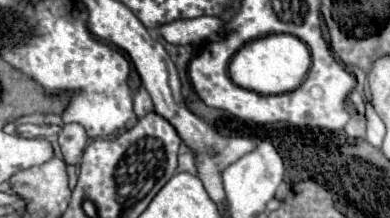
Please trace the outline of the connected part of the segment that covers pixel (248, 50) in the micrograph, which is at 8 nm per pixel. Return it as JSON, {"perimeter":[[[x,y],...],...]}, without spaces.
{"perimeter":[[[273,34],[260,37],[244,45],[229,65],[229,75],[238,87],[272,95],[292,91],[302,83],[306,71],[310,69],[310,49],[306,43],[290,34]]]}

